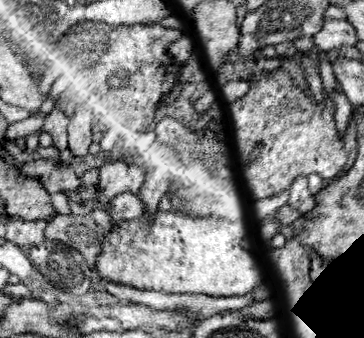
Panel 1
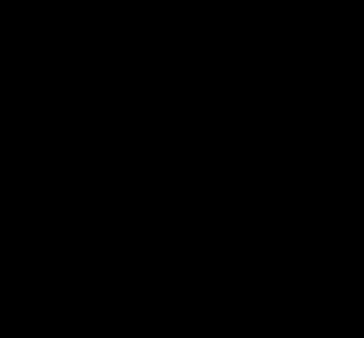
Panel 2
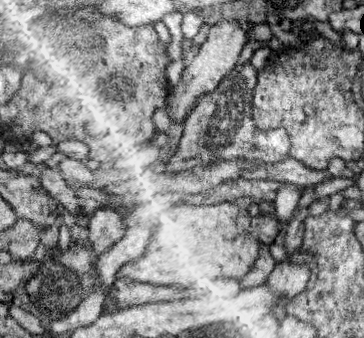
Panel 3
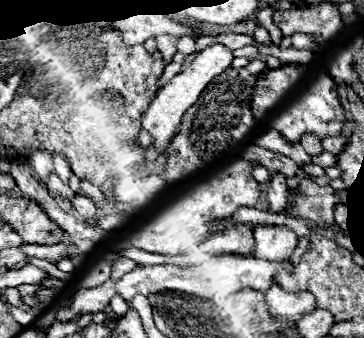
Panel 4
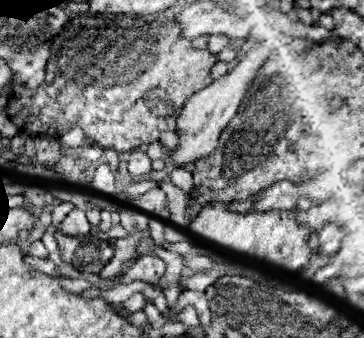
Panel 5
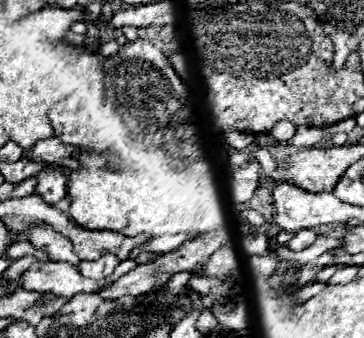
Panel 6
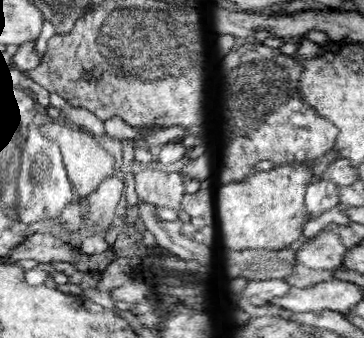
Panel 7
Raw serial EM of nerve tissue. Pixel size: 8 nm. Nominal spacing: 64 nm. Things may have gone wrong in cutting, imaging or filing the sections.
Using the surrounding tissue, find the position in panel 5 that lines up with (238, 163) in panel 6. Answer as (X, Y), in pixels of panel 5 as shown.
(118, 173)

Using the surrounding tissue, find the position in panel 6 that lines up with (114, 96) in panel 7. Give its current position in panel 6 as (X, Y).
(284, 103)

